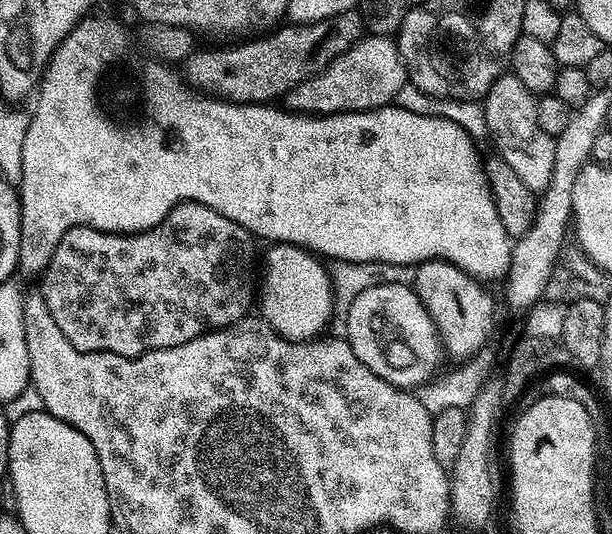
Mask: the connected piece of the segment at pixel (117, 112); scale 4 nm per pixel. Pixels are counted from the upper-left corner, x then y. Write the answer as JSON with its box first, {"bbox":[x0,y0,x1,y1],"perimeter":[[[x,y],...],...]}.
{"bbox":[18,17,513,281],"perimeter":[[[85,17],[76,24],[76,27],[63,39],[52,52],[47,60],[48,68],[43,68],[40,82],[38,84],[38,94],[35,96],[36,108],[33,109],[32,115],[28,119],[28,128],[25,131],[25,140],[22,143],[22,159],[20,161],[20,181],[18,184],[18,194],[20,196],[20,258],[18,260],[21,268],[25,267],[30,274],[39,276],[48,267],[50,257],[54,257],[54,249],[58,245],[58,241],[62,241],[62,237],[70,230],[71,227],[93,227],[96,231],[107,231],[109,233],[135,233],[137,231],[147,231],[156,227],[159,223],[167,219],[172,209],[180,203],[201,203],[210,209],[214,209],[218,213],[222,213],[226,217],[230,217],[230,221],[234,221],[238,225],[242,225],[249,231],[257,240],[272,239],[273,244],[277,243],[292,243],[295,247],[302,247],[306,251],[315,253],[317,256],[325,257],[329,260],[345,259],[351,263],[411,263],[419,265],[430,261],[431,259],[447,259],[450,263],[455,263],[457,267],[461,267],[466,274],[474,279],[481,281],[489,281],[488,279],[503,280],[510,269],[510,261],[512,260],[512,245],[513,240],[506,233],[506,229],[502,229],[502,221],[498,217],[498,209],[494,209],[494,201],[492,200],[492,191],[488,188],[488,179],[484,176],[482,168],[481,156],[476,156],[477,144],[467,132],[461,130],[453,123],[445,119],[431,118],[428,116],[420,116],[418,113],[407,112],[406,109],[395,105],[381,107],[380,110],[371,111],[345,111],[343,114],[318,115],[318,114],[301,114],[289,109],[279,111],[279,106],[265,105],[263,103],[230,103],[227,99],[218,99],[209,97],[195,89],[193,89],[179,75],[175,66],[169,65],[155,57],[148,57],[144,63],[145,52],[139,51],[136,48],[136,43],[132,40],[132,35],[119,23],[116,19],[92,19],[93,17]]]}

